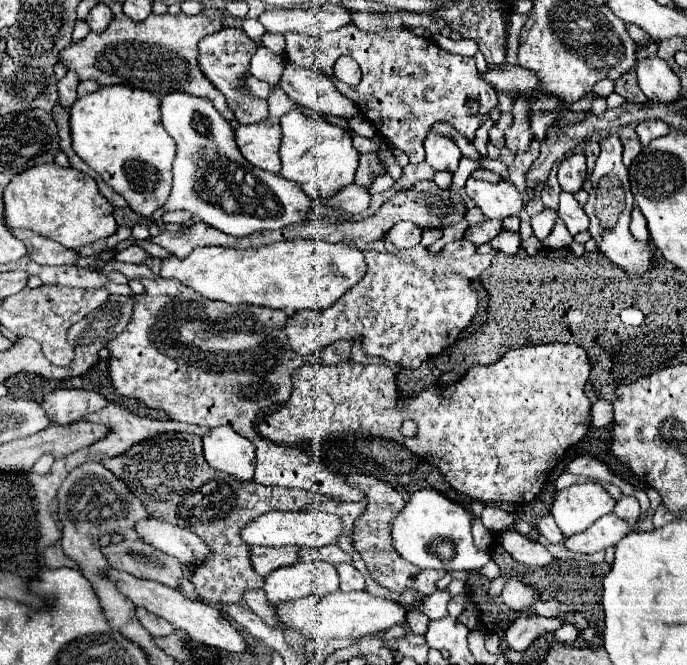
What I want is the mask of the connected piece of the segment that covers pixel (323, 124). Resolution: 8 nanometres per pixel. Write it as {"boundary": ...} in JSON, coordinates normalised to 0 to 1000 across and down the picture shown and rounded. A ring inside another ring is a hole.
{"boundary":[[[422,164],[410,173],[410,218],[408,218],[408,239],[410,254],[405,257],[408,266],[428,272],[443,284],[451,299],[477,302],[486,296],[498,281],[515,272],[515,257],[521,251],[521,227],[512,218],[509,203],[477,185],[469,176],[448,176],[434,164]]]}

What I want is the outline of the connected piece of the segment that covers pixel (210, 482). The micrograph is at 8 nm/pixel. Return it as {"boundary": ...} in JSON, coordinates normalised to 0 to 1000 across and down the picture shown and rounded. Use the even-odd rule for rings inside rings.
{"boundary":[[[277,651],[230,654],[195,669],[180,684],[151,690],[148,696],[210,753],[224,780],[271,792],[300,811],[309,826],[309,838],[300,847],[285,850],[277,874],[282,877],[285,892],[303,904],[358,910],[352,892],[358,886],[378,886],[384,877],[364,850],[364,823],[352,817],[346,795],[352,795],[364,780],[393,768],[434,768],[472,753],[469,747],[445,744],[445,738],[396,729],[387,732],[378,726],[346,726],[320,708],[309,708],[294,684],[294,660]]]}

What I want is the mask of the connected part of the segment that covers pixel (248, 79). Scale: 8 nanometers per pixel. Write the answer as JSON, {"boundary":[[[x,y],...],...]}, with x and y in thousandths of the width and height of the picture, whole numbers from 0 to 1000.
{"boundary":[[[364,110],[355,116],[355,134],[361,134],[376,149],[387,149],[393,143],[393,128],[370,119],[370,113],[364,113]]]}

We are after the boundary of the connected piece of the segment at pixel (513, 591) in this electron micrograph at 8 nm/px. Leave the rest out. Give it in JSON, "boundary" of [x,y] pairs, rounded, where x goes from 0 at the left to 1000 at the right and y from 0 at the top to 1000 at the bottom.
{"boundary":[[[742,874],[737,877],[731,889],[731,901],[742,916],[760,919],[766,913],[774,913],[786,896],[773,880],[763,880],[757,874]]]}

